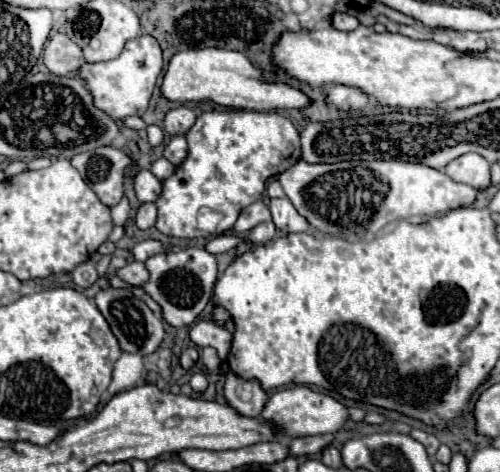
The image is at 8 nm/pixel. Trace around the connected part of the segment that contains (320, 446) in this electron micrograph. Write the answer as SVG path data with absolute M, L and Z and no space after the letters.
M318 434L318 436L306 436L306 438L294 438L290 442L290 454L292 456L308 456L322 452L326 446L334 442L334 434Z

